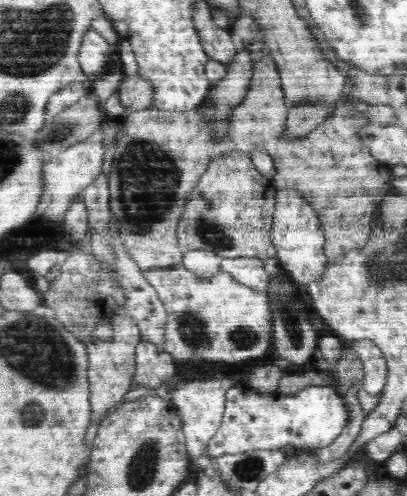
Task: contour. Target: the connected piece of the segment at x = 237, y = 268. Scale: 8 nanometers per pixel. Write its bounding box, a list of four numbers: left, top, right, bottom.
[219,258,270,293]

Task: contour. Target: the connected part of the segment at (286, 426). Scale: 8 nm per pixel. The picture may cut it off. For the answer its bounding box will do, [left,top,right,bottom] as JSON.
[207,385,347,459]

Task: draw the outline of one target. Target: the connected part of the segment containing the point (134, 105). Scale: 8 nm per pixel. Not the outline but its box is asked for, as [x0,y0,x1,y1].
[116,72,156,111]

